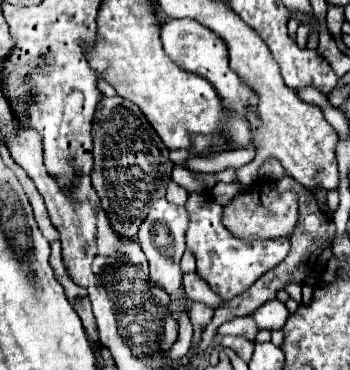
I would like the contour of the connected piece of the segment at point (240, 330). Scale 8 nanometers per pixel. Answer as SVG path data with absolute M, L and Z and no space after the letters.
M240 317L240 319L232 319L228 323L224 323L220 329L218 329L218 337L222 335L236 335L236 337L244 337L248 341L256 341L256 335L258 335L258 325L252 317Z

